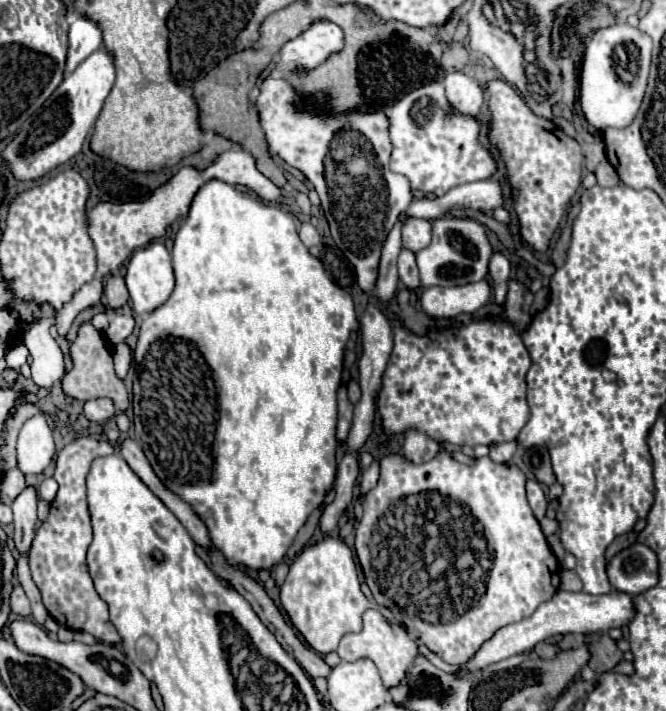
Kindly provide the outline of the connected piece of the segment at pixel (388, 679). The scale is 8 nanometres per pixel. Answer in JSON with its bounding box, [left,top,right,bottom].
[338,608,420,688]

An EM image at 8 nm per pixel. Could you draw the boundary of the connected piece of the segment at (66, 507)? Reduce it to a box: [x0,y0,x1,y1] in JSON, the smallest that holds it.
[28,436,120,644]

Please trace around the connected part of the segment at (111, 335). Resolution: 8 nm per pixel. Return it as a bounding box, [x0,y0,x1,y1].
[106,314,134,344]

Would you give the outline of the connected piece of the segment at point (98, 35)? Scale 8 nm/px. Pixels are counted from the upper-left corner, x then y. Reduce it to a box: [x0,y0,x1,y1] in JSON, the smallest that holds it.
[64,16,102,76]

